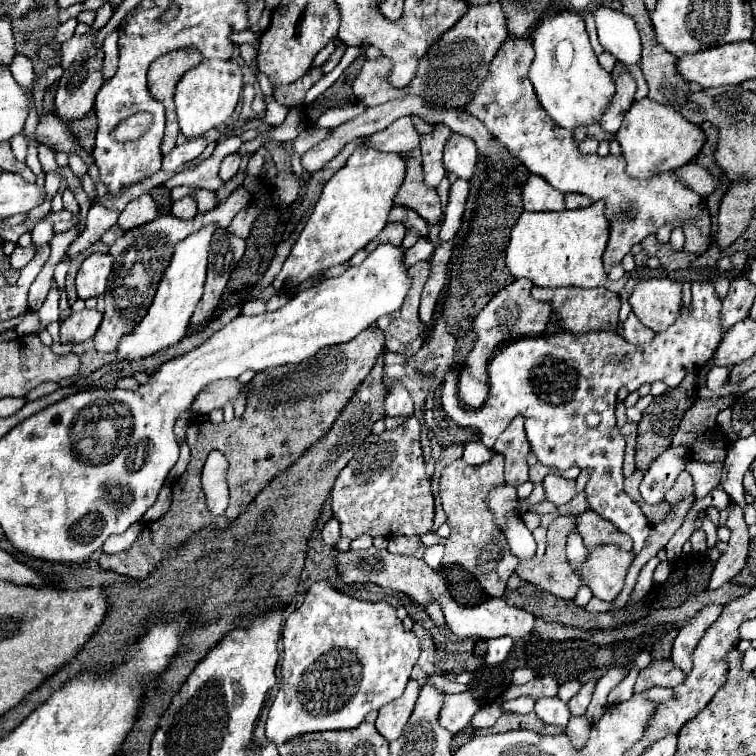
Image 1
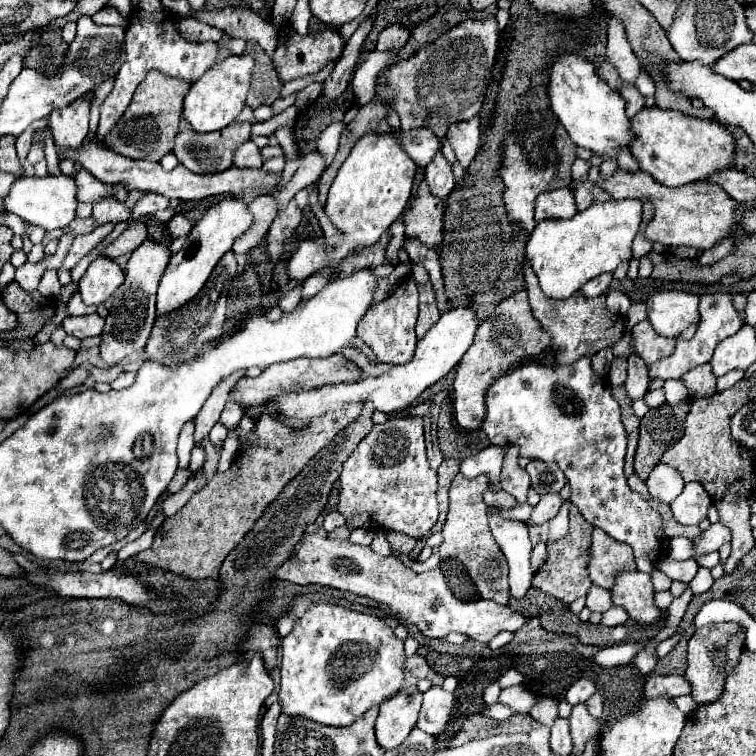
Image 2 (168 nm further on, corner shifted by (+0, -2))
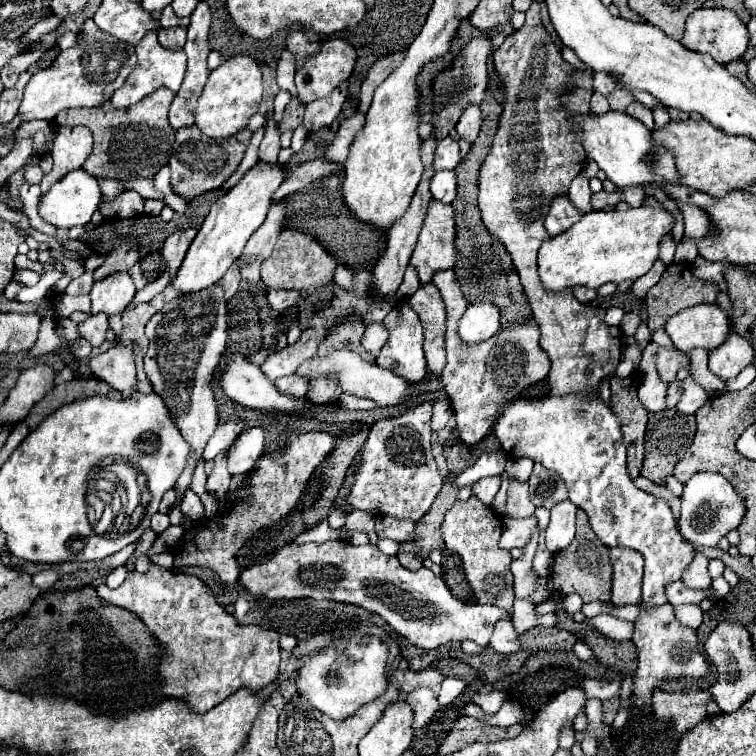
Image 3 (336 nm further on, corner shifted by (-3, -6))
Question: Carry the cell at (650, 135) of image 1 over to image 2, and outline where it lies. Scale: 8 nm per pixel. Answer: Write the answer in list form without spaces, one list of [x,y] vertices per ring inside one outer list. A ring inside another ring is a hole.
[[[653,106],[639,110],[631,118],[631,134],[633,142],[629,144],[629,150],[639,162],[639,168],[665,186],[707,180],[709,174],[731,166],[733,138],[717,120],[701,120],[677,110],[661,110]]]

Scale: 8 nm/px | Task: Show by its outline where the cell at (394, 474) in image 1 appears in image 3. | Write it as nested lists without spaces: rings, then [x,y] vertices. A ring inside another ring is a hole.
[[[424,402],[402,416],[378,420],[370,428],[368,440],[360,452],[362,462],[356,474],[356,482],[348,496],[352,508],[406,518],[412,522],[418,522],[430,510],[436,494],[444,484],[430,452],[430,418],[432,402]]]

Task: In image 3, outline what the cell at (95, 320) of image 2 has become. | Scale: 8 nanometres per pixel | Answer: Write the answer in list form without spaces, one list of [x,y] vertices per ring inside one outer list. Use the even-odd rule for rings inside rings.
[[[94,314],[86,322],[78,324],[78,330],[80,330],[82,338],[86,338],[92,346],[100,346],[106,340],[108,316],[106,314]]]

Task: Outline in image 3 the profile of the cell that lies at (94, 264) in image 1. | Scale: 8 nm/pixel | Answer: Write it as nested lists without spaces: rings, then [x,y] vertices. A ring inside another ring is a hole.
[[[128,272],[112,274],[92,286],[90,300],[92,300],[92,314],[104,312],[108,316],[120,314],[130,300],[134,298],[136,288]]]

